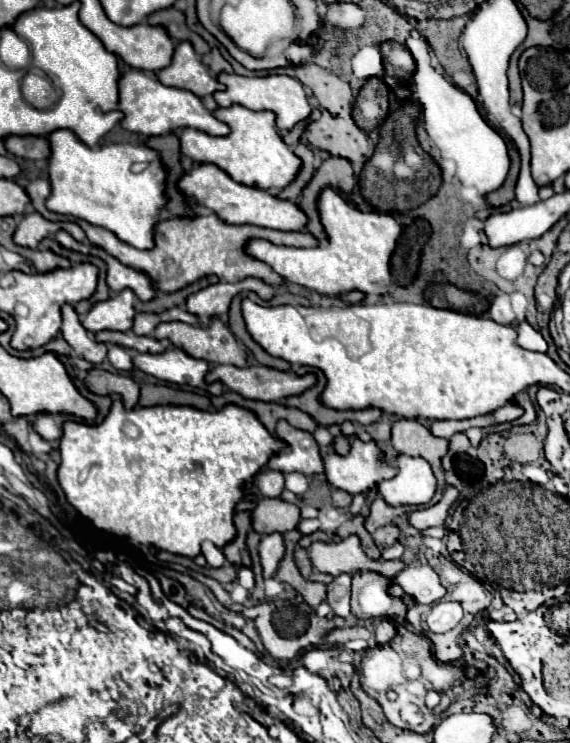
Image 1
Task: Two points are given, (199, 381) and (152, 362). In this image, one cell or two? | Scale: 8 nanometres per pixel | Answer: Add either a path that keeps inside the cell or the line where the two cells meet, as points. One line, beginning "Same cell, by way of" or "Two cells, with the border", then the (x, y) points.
Same cell, by way of (196, 376)

